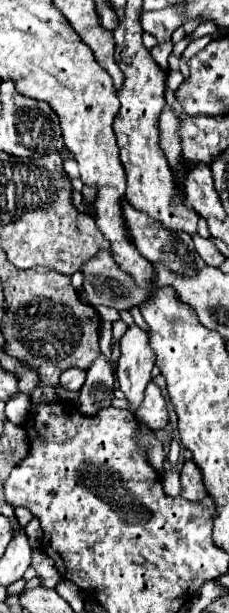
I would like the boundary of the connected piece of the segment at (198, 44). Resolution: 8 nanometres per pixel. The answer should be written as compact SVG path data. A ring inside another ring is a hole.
M210 35L203 36L192 41L186 50L184 50L184 52L181 54L180 59L187 62L192 56L194 56L194 54L205 48L210 43L210 41L212 41L212 37L210 37Z

